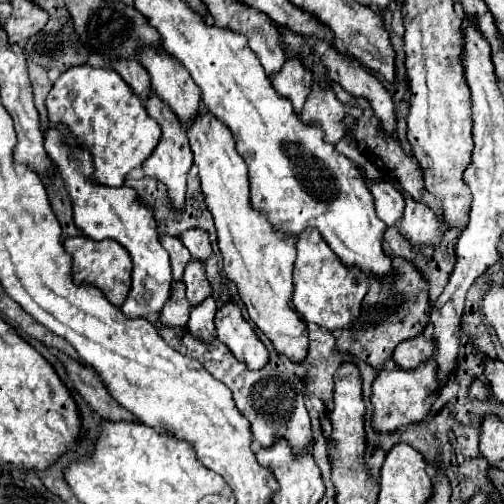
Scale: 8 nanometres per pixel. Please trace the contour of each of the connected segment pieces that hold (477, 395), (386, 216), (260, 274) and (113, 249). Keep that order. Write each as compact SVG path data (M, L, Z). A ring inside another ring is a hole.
M474 379L470 385L470 391L468 391L468 397L478 399L478 401L488 401L490 399L490 385L486 385L480 379Z
M396 179L390 181L380 181L370 187L374 195L374 205L376 205L376 215L390 227L396 225L402 219L404 213L404 195L398 191Z
M202 109L198 119L190 125L188 137L194 151L194 165L200 169L202 193L216 223L224 273L238 287L238 295L254 325L272 341L278 353L298 363L306 357L308 331L292 305L292 269L296 259L294 237L276 231L262 213L252 209L248 165L238 155L234 137L226 125Z
M70 237L64 241L64 249L66 253L72 255L72 277L76 283L88 283L88 285L94 285L98 287L104 297L120 307L130 291L130 275L132 275L132 261L130 261L130 255L128 251L116 243L116 241L110 241L110 239L104 239L104 241L94 241L94 239L88 239L88 237Z

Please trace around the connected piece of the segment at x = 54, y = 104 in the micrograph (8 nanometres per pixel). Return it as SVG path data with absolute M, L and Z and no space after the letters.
M78 65L64 71L46 97L50 121L66 123L74 135L70 143L84 145L94 157L94 181L108 187L122 187L126 175L140 167L160 141L160 125L148 115L146 107L112 69Z

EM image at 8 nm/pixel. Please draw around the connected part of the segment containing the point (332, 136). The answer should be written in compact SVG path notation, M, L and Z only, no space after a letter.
M314 83L314 85L312 85L312 93L308 95L308 99L306 99L304 107L302 107L300 119L302 119L304 123L308 123L308 125L318 125L318 127L322 127L324 133L326 133L326 143L336 145L336 143L342 139L342 135L344 135L342 119L344 119L346 115L350 115L350 117L360 117L362 111L360 111L358 107L342 105L342 103L336 99L336 95L334 95L332 89L320 89L320 87Z

